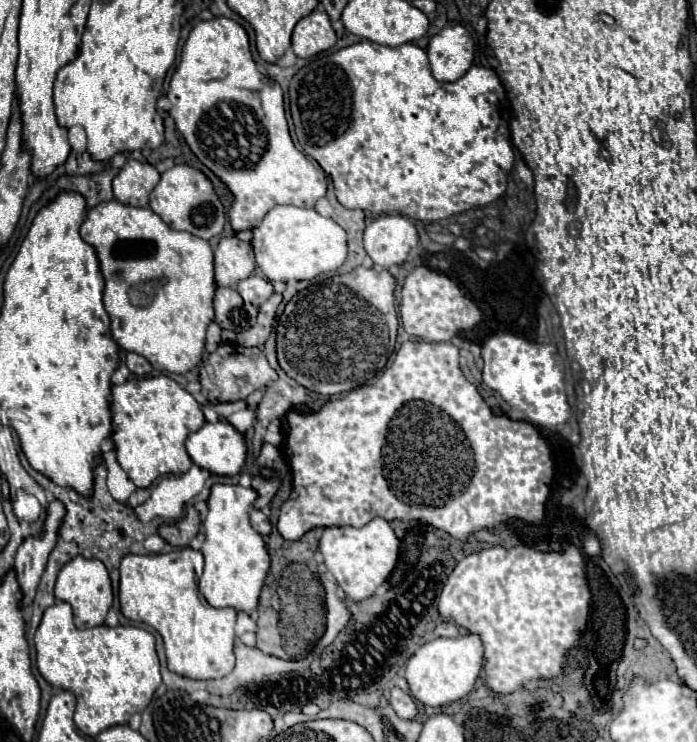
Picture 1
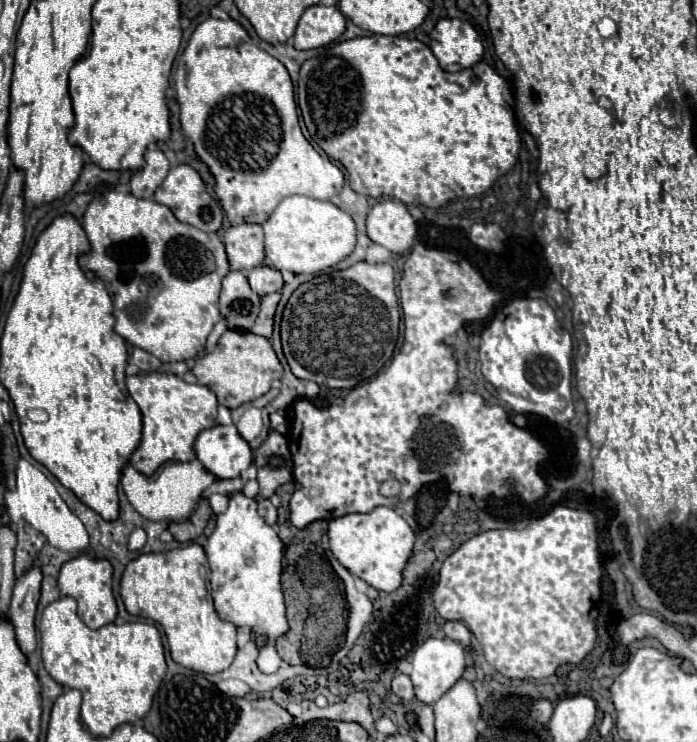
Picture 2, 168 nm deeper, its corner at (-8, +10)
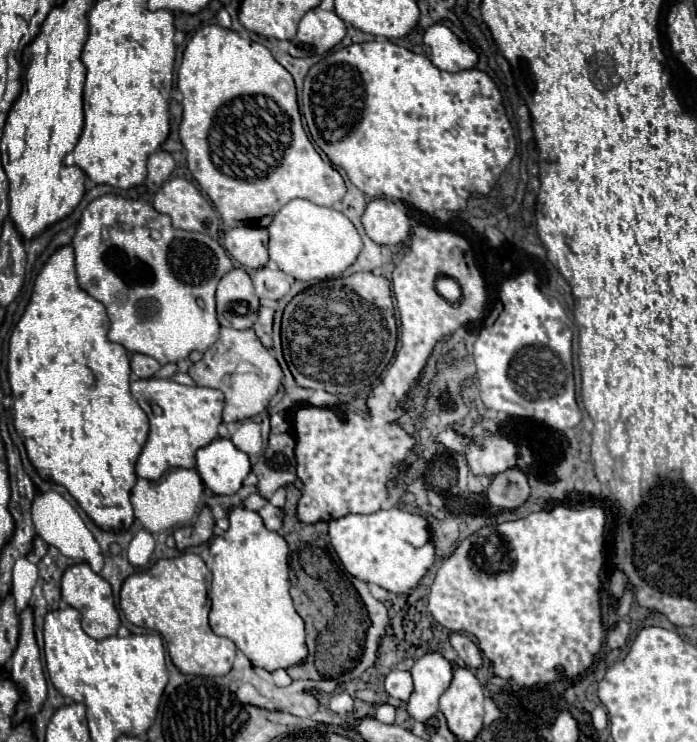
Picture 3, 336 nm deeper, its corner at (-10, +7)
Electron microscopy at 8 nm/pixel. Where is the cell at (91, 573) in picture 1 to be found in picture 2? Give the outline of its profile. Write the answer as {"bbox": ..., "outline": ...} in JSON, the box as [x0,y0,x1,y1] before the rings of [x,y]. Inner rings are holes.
{"bbox":[58,554,116,628],"outline":[[[80,554],[68,560],[58,578],[58,588],[64,596],[70,596],[78,602],[78,616],[90,628],[100,628],[102,624],[110,624],[116,618],[116,600],[112,592],[112,564],[106,558],[94,558],[90,554]]]}

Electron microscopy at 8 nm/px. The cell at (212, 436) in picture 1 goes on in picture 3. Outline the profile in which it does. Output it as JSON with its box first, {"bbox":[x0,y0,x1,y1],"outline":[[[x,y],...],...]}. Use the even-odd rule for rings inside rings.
{"bbox":[196,437,250,495],"outline":[[[218,437],[210,445],[198,449],[196,471],[212,493],[234,495],[250,473],[250,461],[248,455],[236,449],[230,439]]]}

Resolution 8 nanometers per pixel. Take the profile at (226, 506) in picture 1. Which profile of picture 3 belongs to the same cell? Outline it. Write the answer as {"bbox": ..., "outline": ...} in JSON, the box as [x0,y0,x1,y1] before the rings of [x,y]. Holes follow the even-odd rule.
{"bbox":[207,507,308,673],"outline":[[[238,507],[238,509],[234,509],[234,511],[230,511],[230,529],[228,529],[224,535],[218,535],[218,537],[212,539],[212,543],[210,543],[210,559],[208,559],[207,566],[210,567],[210,571],[212,571],[212,585],[210,585],[210,591],[208,592],[208,597],[212,605],[208,619],[210,619],[210,627],[212,627],[212,631],[214,631],[216,635],[232,639],[232,641],[236,643],[236,647],[250,659],[250,663],[252,663],[254,667],[260,667],[260,669],[264,669],[264,671],[268,671],[268,673],[272,673],[272,671],[276,671],[276,669],[296,667],[296,665],[300,665],[300,663],[308,657],[304,621],[302,621],[302,617],[296,613],[296,609],[294,609],[294,605],[292,605],[292,597],[290,597],[290,593],[288,593],[288,589],[290,589],[290,579],[288,579],[288,545],[286,545],[286,541],[284,541],[282,535],[278,535],[276,531],[268,531],[268,529],[264,527],[264,523],[262,523],[262,519],[260,519],[258,513],[248,511],[248,509],[244,509],[244,507]]]}

